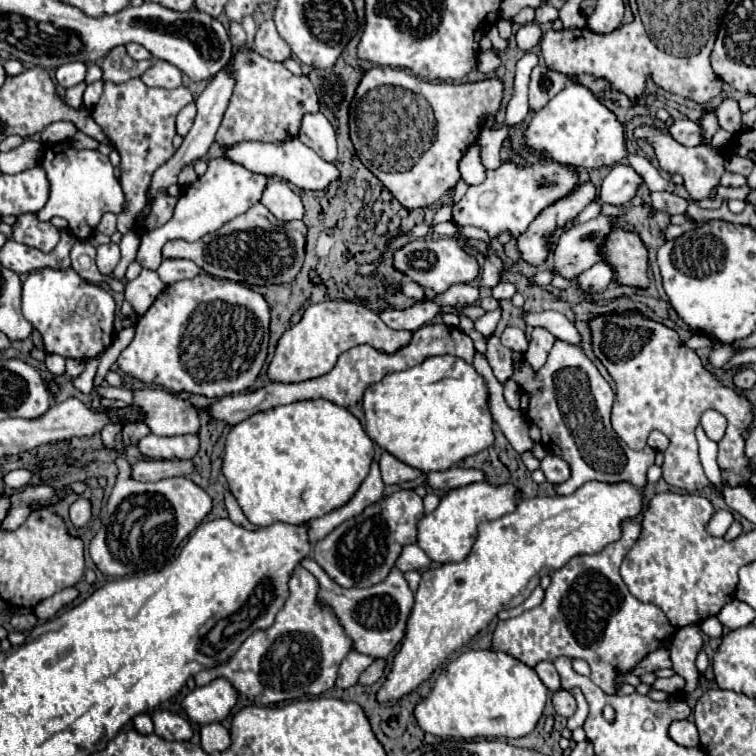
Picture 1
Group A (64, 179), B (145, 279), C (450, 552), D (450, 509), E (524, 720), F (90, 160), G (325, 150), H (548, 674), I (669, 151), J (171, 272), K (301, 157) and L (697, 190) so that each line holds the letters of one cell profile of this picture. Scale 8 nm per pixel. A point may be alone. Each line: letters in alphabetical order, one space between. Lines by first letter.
A F
B
C D
E
G
H
I L
J
K

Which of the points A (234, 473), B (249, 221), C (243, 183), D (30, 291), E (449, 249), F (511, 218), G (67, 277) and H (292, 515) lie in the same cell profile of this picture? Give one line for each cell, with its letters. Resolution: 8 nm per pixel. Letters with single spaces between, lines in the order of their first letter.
A H
B
C
D G
E
F

